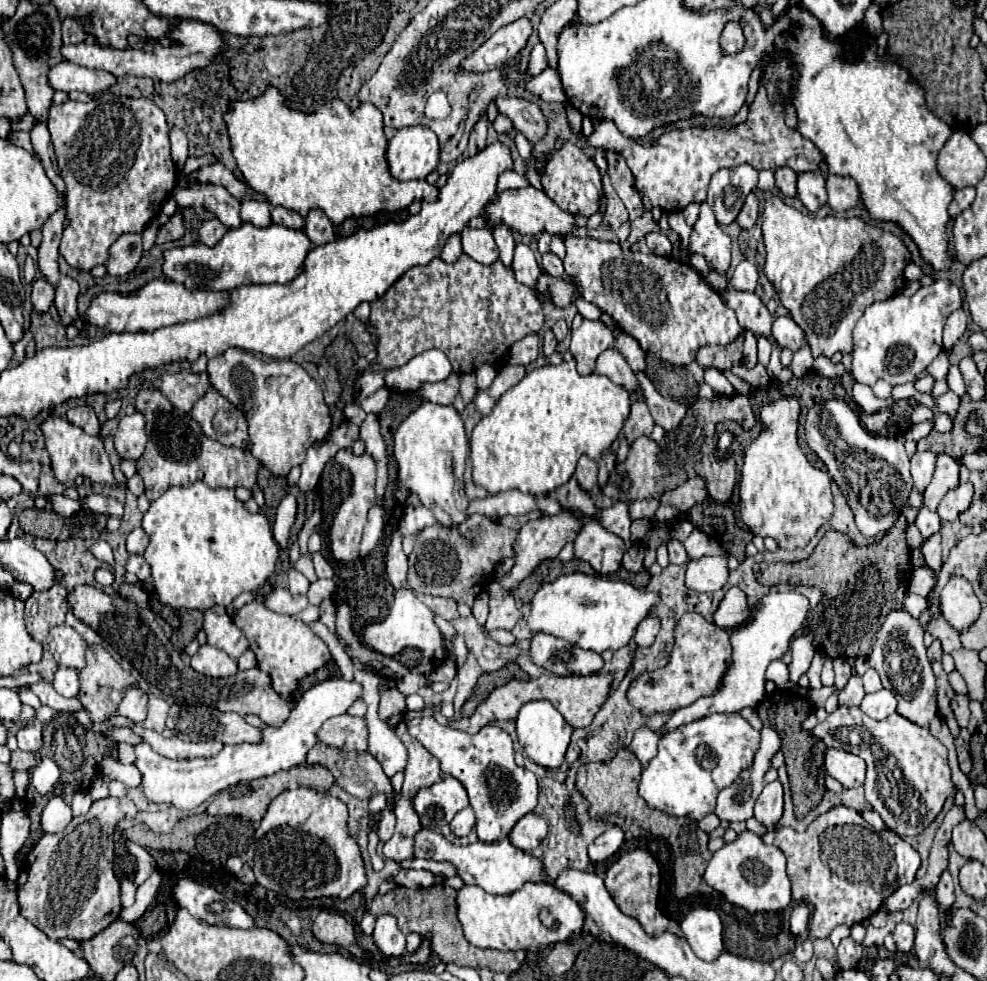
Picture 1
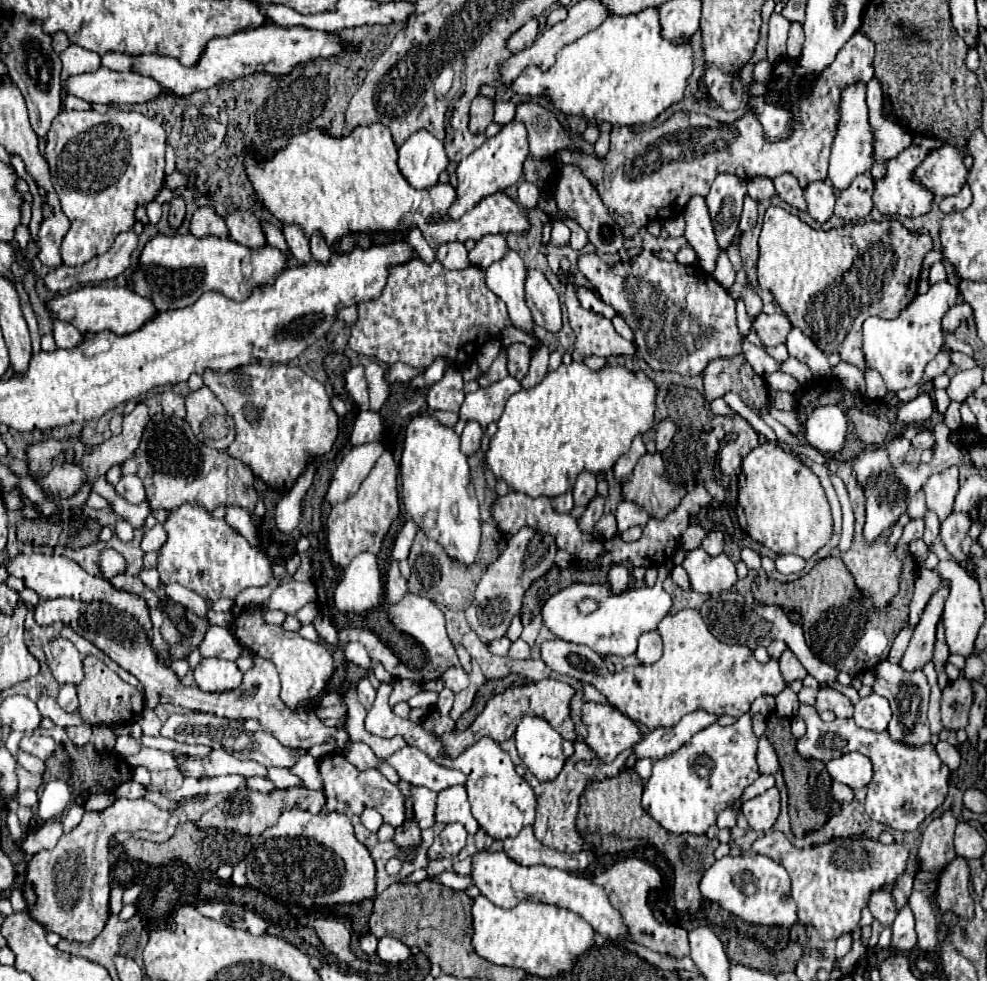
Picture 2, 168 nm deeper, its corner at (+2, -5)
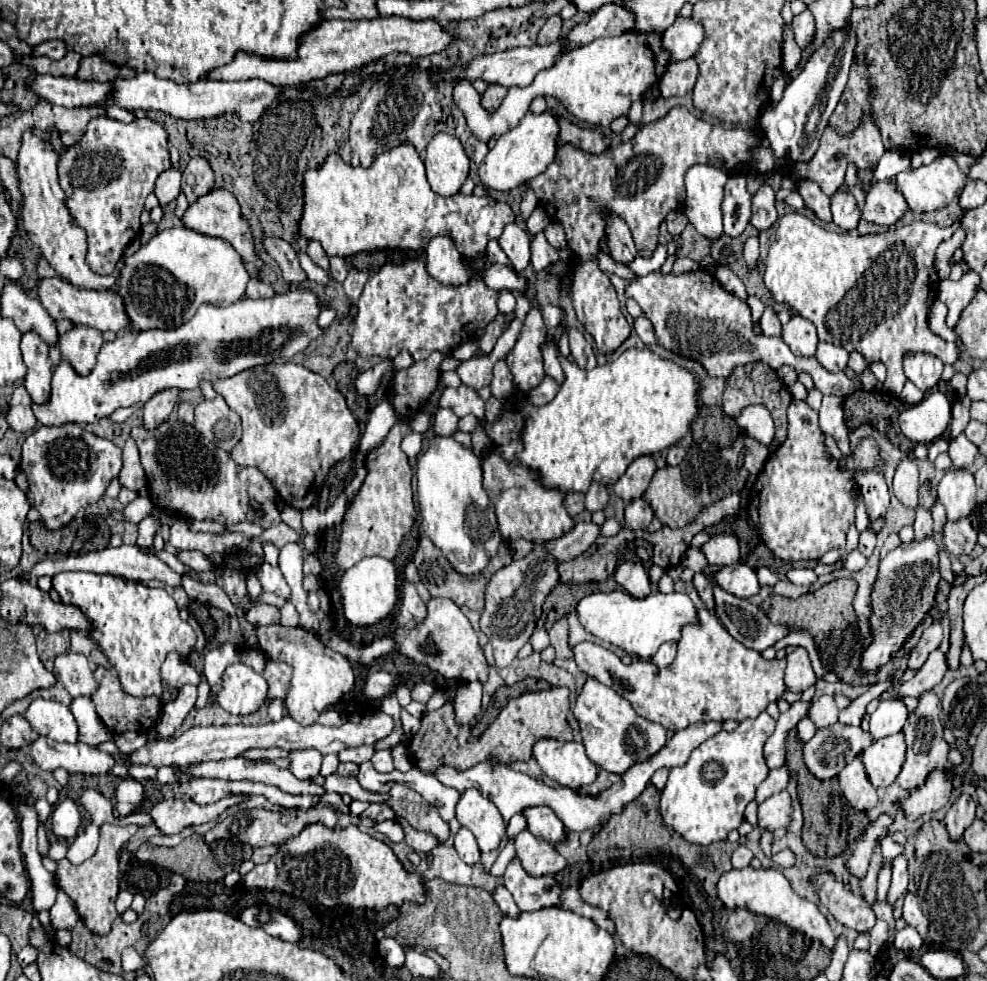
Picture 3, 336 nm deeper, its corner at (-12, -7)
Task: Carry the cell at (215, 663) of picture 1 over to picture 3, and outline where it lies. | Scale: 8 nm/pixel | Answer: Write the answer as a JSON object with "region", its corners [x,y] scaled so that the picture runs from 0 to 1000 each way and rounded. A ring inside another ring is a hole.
{"region":[[[238,676],[226,688],[226,702],[220,715],[236,729],[258,727],[271,715],[271,694],[248,676]]]}

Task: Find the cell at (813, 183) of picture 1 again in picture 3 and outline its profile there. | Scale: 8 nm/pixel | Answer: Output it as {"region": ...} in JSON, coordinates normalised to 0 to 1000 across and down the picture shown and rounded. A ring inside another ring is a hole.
{"region":[[[860,195],[846,197],[842,201],[842,215],[844,215],[844,227],[854,235],[864,235],[872,225],[872,215],[866,207],[866,201]]]}

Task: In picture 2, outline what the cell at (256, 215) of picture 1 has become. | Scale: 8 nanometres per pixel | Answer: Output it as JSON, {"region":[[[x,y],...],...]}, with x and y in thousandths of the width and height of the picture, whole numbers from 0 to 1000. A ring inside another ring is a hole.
{"region":[[[262,225],[262,227],[264,227],[264,233],[266,233],[266,238],[268,238],[271,248],[277,250],[277,252],[283,252],[285,256],[291,256],[291,250],[289,250],[289,244],[287,244],[285,233],[281,233],[279,229],[275,229],[273,225]]]}

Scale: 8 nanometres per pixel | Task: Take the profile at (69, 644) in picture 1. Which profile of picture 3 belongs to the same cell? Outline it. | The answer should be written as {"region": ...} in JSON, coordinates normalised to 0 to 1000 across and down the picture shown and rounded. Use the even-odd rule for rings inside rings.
{"region":[[[60,668],[56,672],[56,682],[72,710],[92,710],[98,704],[98,694],[94,692],[94,682],[86,668]]]}

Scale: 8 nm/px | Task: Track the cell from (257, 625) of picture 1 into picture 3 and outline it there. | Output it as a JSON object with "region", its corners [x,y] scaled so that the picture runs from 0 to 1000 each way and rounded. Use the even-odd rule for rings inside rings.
{"region":[[[273,637],[260,639],[260,649],[262,660],[275,674],[287,674],[297,680],[297,690],[289,710],[289,723],[291,729],[299,735],[307,739],[317,739],[323,733],[325,725],[329,725],[333,719],[339,719],[350,706],[358,702],[360,688],[352,670],[329,660],[319,645],[313,645],[307,639]]]}

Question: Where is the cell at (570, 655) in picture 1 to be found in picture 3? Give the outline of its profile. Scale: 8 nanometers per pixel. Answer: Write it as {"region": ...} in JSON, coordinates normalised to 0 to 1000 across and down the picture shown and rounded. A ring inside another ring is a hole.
{"region":[[[716,621],[708,623],[708,637],[696,637],[692,639],[692,647],[688,653],[688,664],[684,674],[678,680],[672,680],[672,684],[662,676],[647,676],[641,674],[639,678],[633,678],[621,664],[603,657],[603,655],[587,655],[581,660],[583,676],[589,684],[593,684],[597,690],[603,690],[611,698],[621,700],[627,708],[631,708],[641,723],[664,737],[670,737],[678,745],[690,745],[698,739],[710,737],[710,735],[753,735],[757,731],[767,731],[771,725],[777,723],[781,715],[787,715],[793,704],[793,684],[795,684],[795,672],[783,672],[777,674],[771,670],[771,666],[753,660],[749,653],[745,653],[735,639],[722,629]]]}

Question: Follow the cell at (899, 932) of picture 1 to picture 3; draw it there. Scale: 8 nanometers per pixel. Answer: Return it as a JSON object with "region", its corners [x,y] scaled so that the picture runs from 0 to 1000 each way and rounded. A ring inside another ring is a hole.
{"region":[[[919,910],[917,912],[917,920],[915,920],[915,937],[919,939],[919,943],[927,945],[929,951],[937,957],[939,955],[939,947],[941,947],[941,939],[939,935],[935,933],[933,925],[931,925],[931,918],[925,910]]]}

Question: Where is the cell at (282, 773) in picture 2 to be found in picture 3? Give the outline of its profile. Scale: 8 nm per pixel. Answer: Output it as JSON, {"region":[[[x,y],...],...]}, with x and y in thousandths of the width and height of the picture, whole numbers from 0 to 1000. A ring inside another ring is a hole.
{"region":[[[333,769],[327,773],[327,782],[325,782],[325,790],[327,792],[333,792],[335,788],[341,786],[343,780],[343,774],[340,769]]]}

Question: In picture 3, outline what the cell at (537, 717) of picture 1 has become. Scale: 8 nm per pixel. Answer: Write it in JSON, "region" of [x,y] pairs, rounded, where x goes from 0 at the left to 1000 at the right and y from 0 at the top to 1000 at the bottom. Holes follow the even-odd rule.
{"region":[[[546,753],[540,761],[540,772],[544,774],[548,786],[560,794],[562,798],[570,800],[570,802],[579,802],[579,804],[587,804],[587,802],[593,802],[593,800],[599,800],[605,792],[605,780],[593,770],[593,761],[585,755],[576,755],[576,757],[570,757],[570,755],[562,755],[562,753]]]}

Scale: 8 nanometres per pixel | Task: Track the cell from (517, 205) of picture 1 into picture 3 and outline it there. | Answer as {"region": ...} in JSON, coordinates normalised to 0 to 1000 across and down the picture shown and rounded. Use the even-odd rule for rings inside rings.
{"region":[[[408,146],[398,150],[394,156],[380,160],[378,170],[356,170],[343,158],[333,158],[331,164],[323,172],[315,172],[309,176],[309,213],[305,223],[305,240],[313,246],[323,246],[333,262],[356,262],[366,256],[384,256],[384,254],[408,254],[422,256],[431,254],[433,248],[443,240],[455,240],[461,246],[463,256],[479,266],[491,260],[491,252],[495,244],[506,244],[510,231],[520,227],[522,219],[514,207],[506,207],[499,201],[481,201],[463,197],[459,201],[447,201],[437,195],[431,168],[422,158],[416,146]]]}

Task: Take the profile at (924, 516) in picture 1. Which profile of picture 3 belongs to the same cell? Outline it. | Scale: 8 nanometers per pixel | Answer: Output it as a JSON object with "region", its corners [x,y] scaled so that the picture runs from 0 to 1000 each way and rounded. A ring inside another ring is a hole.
{"region":[[[943,547],[931,554],[923,551],[919,556],[911,556],[893,572],[889,592],[884,594],[884,602],[882,602],[880,639],[882,639],[884,653],[880,660],[876,660],[872,668],[870,682],[874,686],[889,684],[897,676],[901,676],[911,662],[915,662],[919,651],[925,647],[927,639],[947,619],[951,592],[953,592],[951,558]],[[919,576],[925,576],[925,578],[919,578]]]}

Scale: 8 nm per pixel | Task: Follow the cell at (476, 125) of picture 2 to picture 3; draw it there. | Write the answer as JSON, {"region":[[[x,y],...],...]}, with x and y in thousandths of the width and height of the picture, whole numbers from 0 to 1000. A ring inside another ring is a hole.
{"region":[[[499,85],[499,87],[495,87],[493,93],[489,95],[487,107],[489,107],[493,113],[502,113],[502,111],[510,105],[512,97],[514,97],[514,89],[506,89],[506,87]]]}

